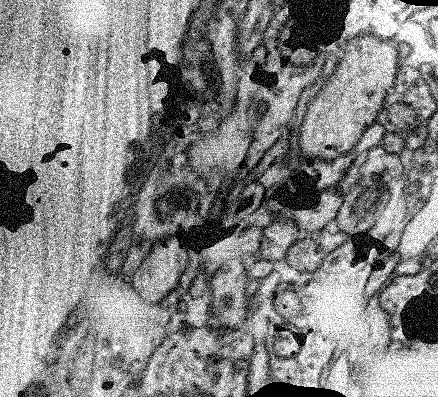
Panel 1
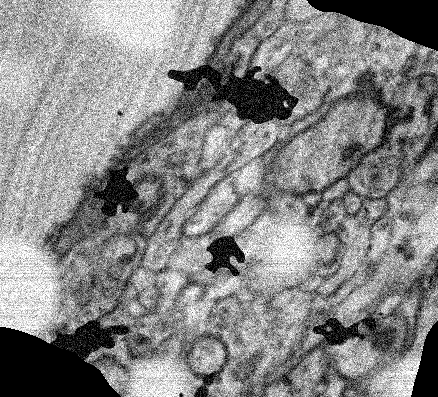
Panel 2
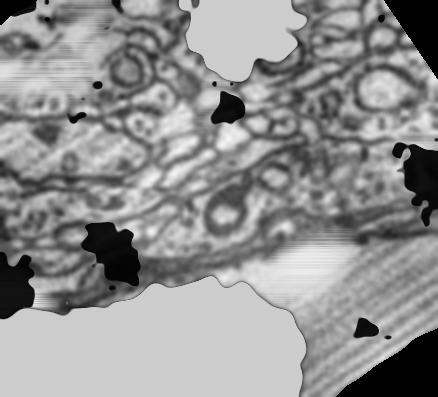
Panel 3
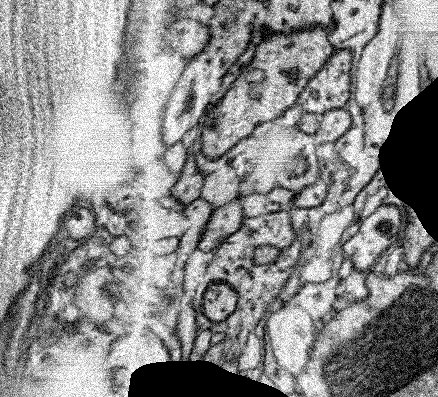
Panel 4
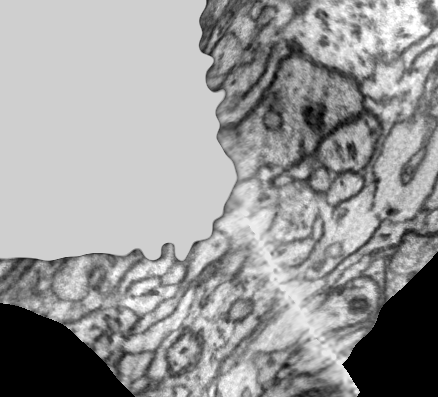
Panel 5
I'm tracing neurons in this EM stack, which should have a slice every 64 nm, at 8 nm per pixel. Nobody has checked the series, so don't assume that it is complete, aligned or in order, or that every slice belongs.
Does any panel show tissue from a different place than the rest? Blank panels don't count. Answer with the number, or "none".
none

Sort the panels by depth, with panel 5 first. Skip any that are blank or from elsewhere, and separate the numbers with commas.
5, 4, 3, 2, 1

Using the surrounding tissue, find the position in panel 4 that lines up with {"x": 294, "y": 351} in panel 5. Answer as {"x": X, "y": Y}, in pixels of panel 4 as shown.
{"x": 337, "y": 276}

